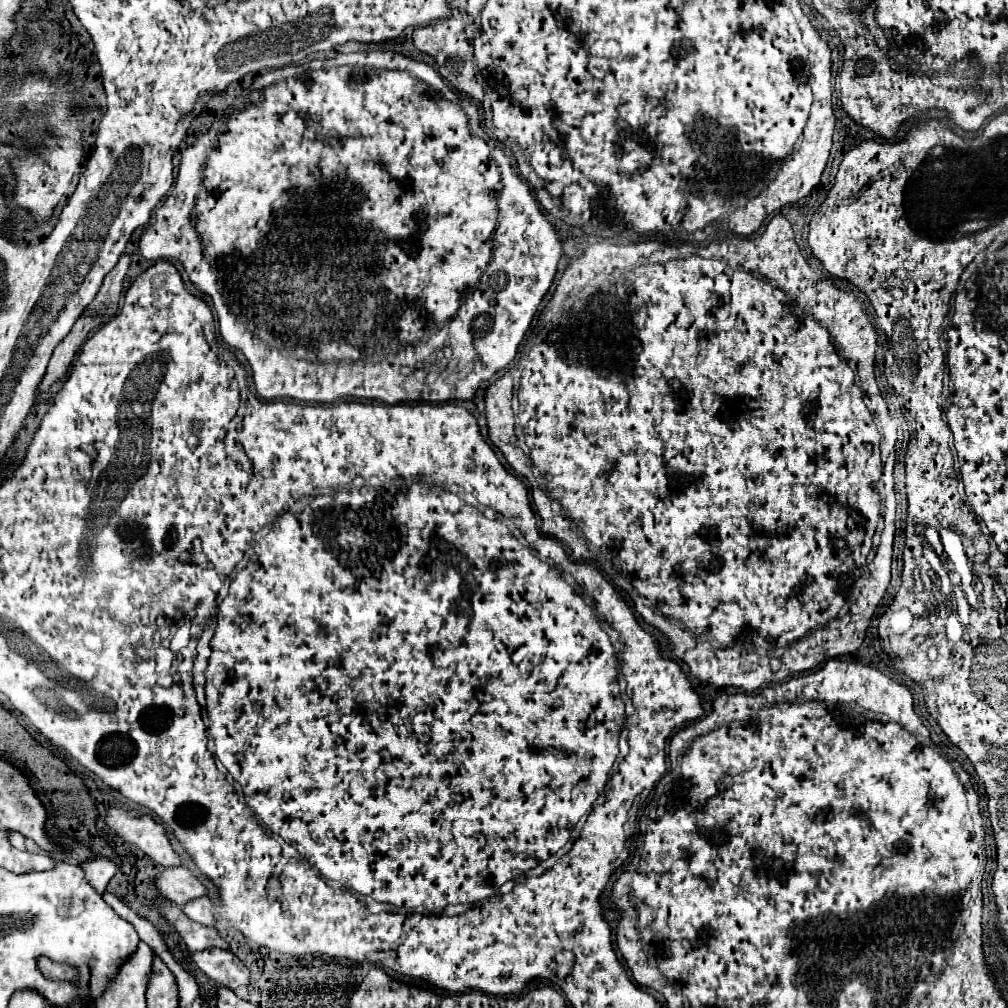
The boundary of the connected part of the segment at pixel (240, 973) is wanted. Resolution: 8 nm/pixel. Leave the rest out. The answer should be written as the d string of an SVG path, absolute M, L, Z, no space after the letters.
M206 948L202 952L192 952L190 958L208 978L218 982L220 986L236 990L238 986L248 984L248 968L228 950Z

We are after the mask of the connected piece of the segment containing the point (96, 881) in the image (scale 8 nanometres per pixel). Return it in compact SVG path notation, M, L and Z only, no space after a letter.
M97 859L91 862L86 862L80 864L82 872L86 874L86 880L90 882L90 886L96 890L96 892L104 892L108 880L116 874L116 864L112 860L106 859Z

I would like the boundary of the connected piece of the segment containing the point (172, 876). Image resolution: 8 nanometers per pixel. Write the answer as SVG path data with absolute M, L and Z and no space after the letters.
M182 866L166 868L162 874L158 874L152 880L152 884L166 900L178 906L206 894L206 886L188 868L182 868Z

